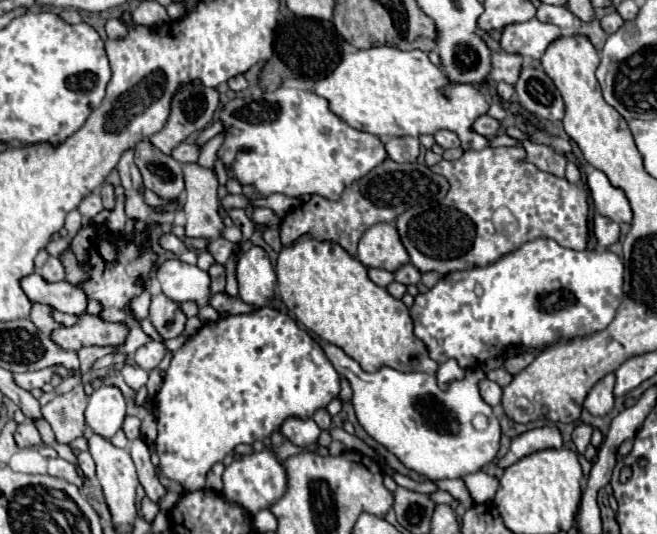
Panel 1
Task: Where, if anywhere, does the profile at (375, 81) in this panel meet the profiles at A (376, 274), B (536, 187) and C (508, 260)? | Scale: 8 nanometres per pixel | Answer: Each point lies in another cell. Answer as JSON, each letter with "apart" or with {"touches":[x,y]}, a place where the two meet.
{"A":"apart","B":{"touches":[476,149]},"C":"apart"}

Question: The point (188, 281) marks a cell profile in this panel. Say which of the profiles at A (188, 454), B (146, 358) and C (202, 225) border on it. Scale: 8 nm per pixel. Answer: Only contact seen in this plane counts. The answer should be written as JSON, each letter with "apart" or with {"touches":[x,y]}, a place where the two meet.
{"A":{"touches":[212,322]},"B":"apart","C":"apart"}

